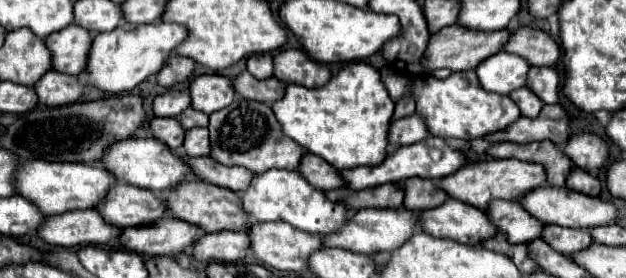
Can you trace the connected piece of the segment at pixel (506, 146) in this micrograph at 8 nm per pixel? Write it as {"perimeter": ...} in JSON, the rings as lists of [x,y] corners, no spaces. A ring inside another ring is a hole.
{"perimeter":[[[534,141],[534,143],[494,143],[488,149],[488,155],[500,157],[500,159],[522,159],[522,161],[532,161],[540,163],[548,171],[548,181],[554,187],[564,187],[566,177],[570,175],[574,163],[560,151],[552,141]]]}

